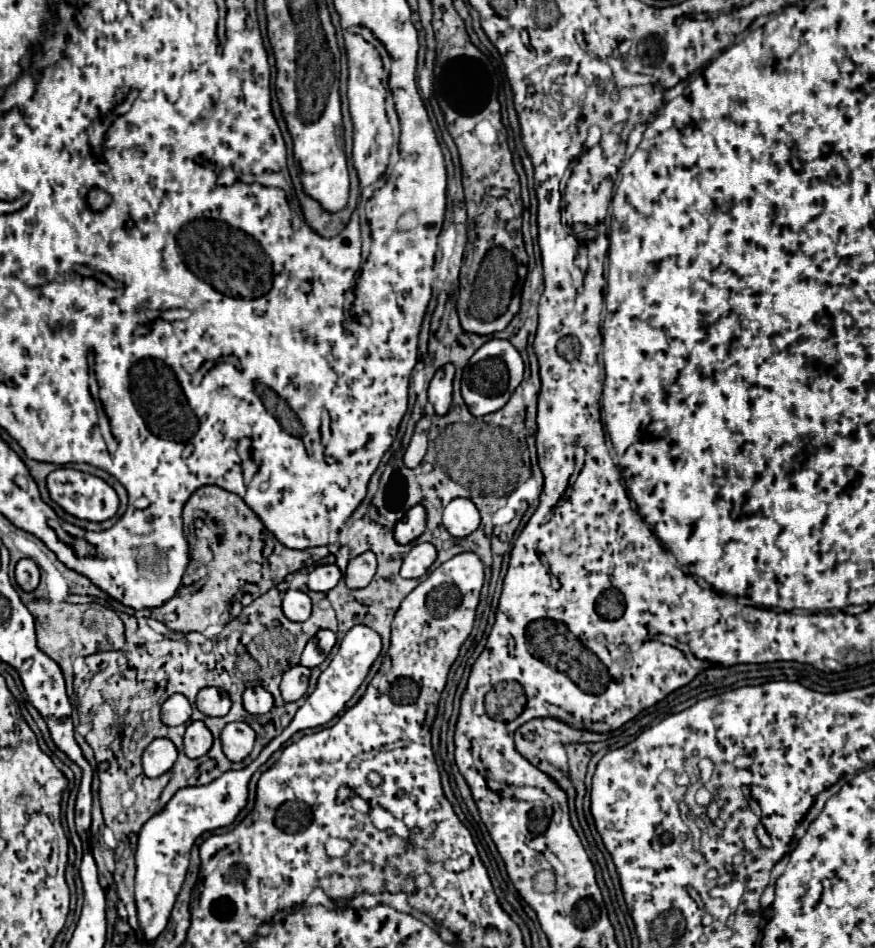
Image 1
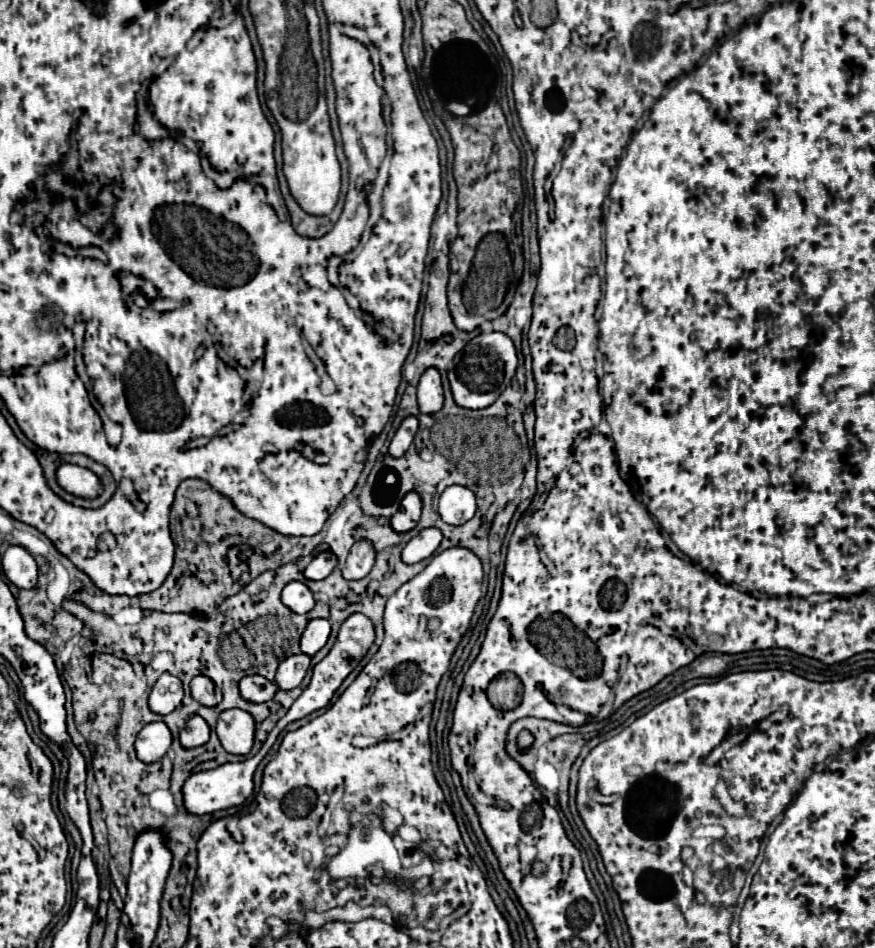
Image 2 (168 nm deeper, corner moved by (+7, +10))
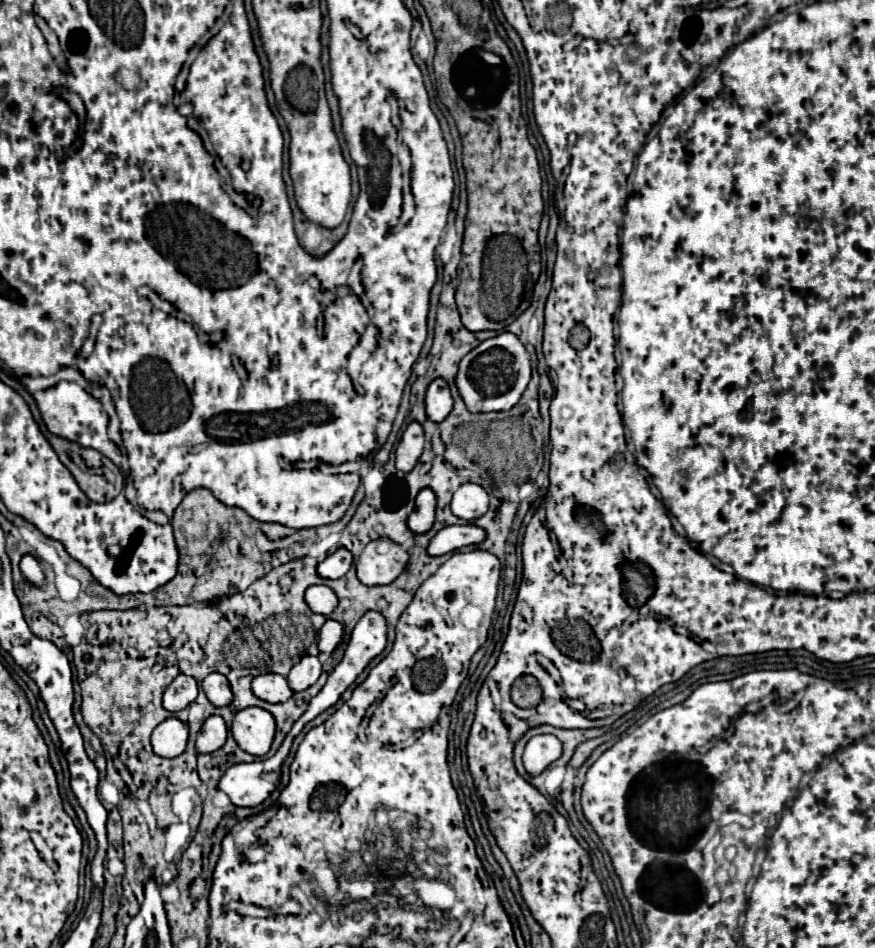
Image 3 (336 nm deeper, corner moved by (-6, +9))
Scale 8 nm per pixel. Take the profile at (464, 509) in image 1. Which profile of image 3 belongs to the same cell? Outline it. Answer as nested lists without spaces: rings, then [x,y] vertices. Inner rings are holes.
[[[463,483],[451,499],[451,511],[455,517],[465,521],[475,521],[483,517],[489,509],[489,495],[477,483]]]

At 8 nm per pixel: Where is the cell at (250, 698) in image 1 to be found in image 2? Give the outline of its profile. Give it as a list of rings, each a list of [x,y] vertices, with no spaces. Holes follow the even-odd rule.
[[[258,674],[244,676],[240,680],[240,694],[248,702],[268,702],[274,698],[276,690],[278,688],[274,682],[266,680],[264,676],[258,676]]]

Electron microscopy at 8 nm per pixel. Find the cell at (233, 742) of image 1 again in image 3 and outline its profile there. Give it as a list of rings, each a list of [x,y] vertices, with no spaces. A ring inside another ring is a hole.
[[[247,707],[235,713],[231,733],[237,745],[257,757],[267,755],[275,735],[275,719],[261,707]]]

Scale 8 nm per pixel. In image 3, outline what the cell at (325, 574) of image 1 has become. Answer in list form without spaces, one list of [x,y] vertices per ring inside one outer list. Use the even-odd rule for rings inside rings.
[[[341,547],[333,555],[329,555],[323,563],[319,563],[317,571],[325,579],[339,579],[351,569],[351,563],[353,563],[353,555]]]

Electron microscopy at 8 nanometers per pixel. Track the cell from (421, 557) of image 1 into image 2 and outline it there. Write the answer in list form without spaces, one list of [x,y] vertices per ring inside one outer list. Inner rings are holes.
[[[424,528],[420,534],[416,534],[406,548],[402,550],[402,562],[406,564],[416,564],[436,552],[436,548],[442,542],[442,532],[438,528]]]

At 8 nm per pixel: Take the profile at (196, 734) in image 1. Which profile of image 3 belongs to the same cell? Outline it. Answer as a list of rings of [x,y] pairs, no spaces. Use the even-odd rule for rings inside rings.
[[[211,715],[203,723],[203,727],[201,727],[199,735],[197,735],[197,751],[199,753],[213,753],[225,743],[225,739],[227,739],[225,721],[219,715]]]

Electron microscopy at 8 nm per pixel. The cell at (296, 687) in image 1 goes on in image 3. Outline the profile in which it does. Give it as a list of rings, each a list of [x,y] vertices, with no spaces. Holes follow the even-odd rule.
[[[307,655],[297,665],[293,665],[287,681],[293,691],[305,691],[319,679],[319,675],[321,675],[321,661],[317,657]]]

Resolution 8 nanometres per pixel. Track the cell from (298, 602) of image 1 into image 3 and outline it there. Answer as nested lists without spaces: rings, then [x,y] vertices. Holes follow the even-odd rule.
[[[311,585],[305,591],[305,601],[313,613],[329,615],[337,607],[337,595],[327,585]]]

